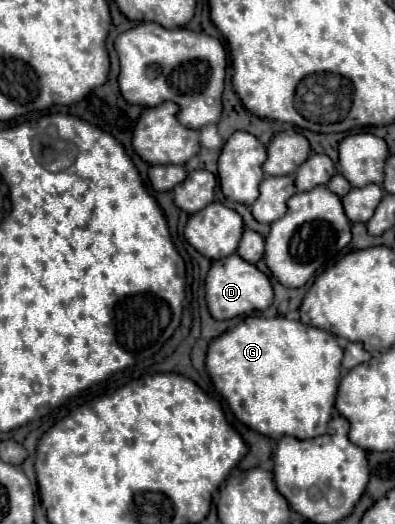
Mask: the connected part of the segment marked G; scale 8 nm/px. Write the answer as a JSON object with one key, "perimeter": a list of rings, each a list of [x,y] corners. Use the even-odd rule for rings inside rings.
{"perimeter":[[[247,317],[237,327],[211,341],[205,365],[215,389],[241,423],[273,439],[283,435],[311,439],[327,431],[341,377],[341,359],[343,349],[339,347],[337,337],[323,329],[303,325],[301,321],[291,321],[287,317]]]}

